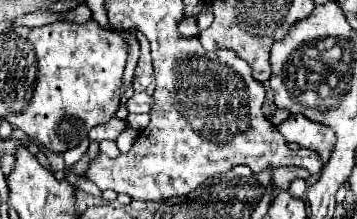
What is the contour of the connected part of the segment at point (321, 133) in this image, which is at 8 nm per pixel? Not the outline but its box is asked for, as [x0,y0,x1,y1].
[276,115,336,165]

